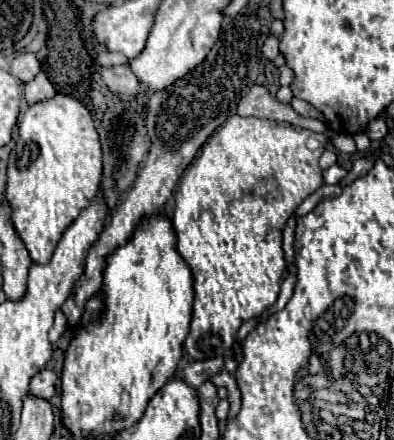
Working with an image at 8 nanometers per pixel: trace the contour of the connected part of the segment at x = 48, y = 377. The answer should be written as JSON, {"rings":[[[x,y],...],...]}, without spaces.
{"rings":[[[40,370],[32,382],[30,382],[30,394],[36,396],[36,398],[44,398],[44,400],[50,400],[54,396],[54,386],[56,386],[56,380],[58,376],[52,372],[52,370]]]}

